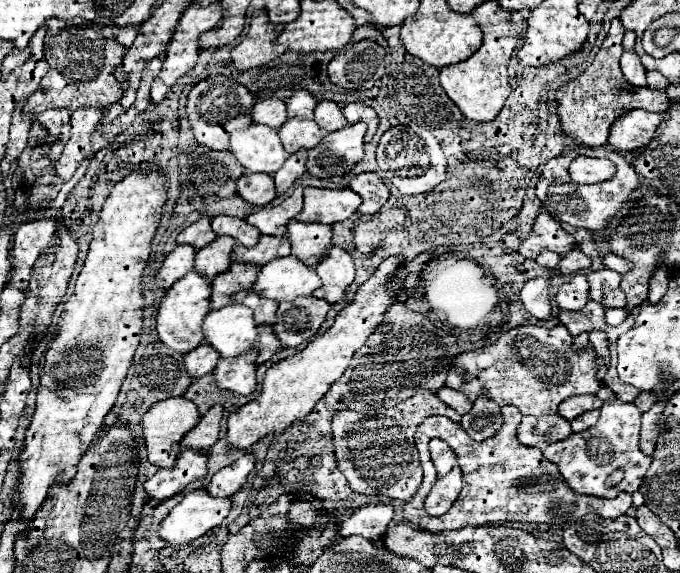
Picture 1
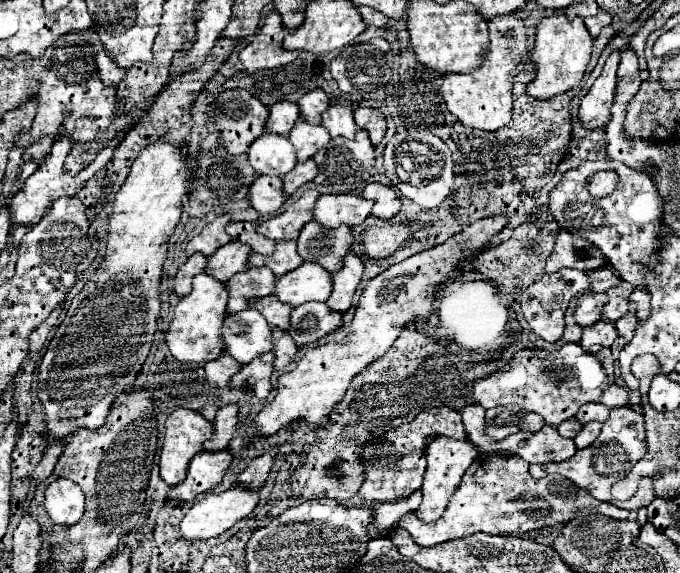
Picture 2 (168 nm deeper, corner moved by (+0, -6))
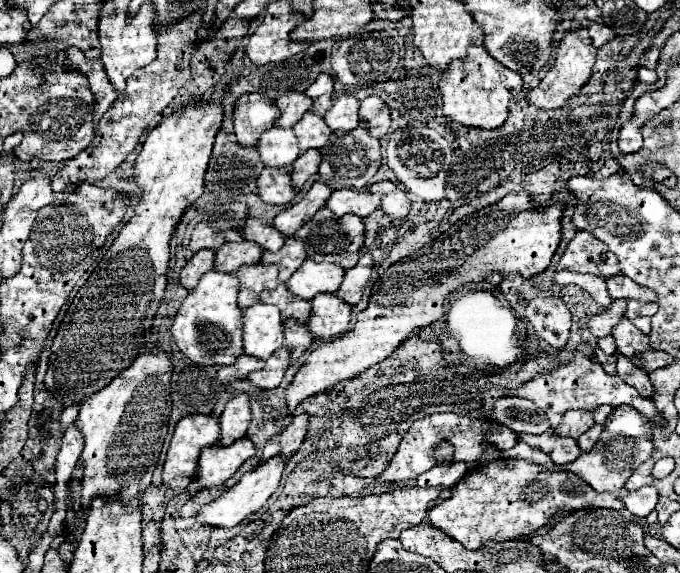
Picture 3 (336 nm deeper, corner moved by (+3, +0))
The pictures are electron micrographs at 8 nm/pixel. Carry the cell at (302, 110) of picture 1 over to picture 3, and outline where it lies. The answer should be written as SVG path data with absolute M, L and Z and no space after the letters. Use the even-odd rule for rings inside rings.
M320 74L316 78L316 82L306 90L306 96L312 98L310 110L318 116L324 116L328 112L328 108L332 106L332 92L334 92L334 86L332 86L330 74Z

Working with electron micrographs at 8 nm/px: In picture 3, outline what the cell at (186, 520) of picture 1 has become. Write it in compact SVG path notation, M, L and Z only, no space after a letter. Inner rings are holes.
M274 456L270 460L266 460L264 464L260 464L256 470L250 470L246 472L238 484L234 484L232 488L224 490L222 496L218 496L216 500L204 504L198 514L196 514L196 520L200 524L208 524L208 526L218 526L218 528L234 528L236 524L240 524L248 514L260 510L266 500L272 496L272 492L276 490L278 486L278 480L282 476L282 470L284 470L284 458L282 456Z

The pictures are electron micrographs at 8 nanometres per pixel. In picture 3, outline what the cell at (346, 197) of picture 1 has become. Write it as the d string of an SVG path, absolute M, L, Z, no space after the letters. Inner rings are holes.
M334 190L326 204L326 208L330 208L336 216L356 214L360 218L366 218L378 206L380 206L380 194L358 190Z

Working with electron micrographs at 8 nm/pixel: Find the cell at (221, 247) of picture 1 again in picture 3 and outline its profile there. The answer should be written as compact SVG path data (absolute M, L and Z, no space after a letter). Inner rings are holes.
M228 242L216 252L214 268L218 272L236 272L242 264L256 264L260 260L262 248L256 242Z

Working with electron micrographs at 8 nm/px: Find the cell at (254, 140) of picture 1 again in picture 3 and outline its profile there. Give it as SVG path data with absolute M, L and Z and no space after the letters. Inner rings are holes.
M272 126L268 132L264 132L256 144L256 150L260 152L260 158L266 166L280 168L290 166L298 156L298 140L292 128L278 128Z

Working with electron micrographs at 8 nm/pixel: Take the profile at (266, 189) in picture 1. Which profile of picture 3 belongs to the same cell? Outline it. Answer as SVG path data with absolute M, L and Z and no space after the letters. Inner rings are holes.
M290 166L284 168L264 168L258 180L258 196L266 204L290 204L296 190L290 184Z

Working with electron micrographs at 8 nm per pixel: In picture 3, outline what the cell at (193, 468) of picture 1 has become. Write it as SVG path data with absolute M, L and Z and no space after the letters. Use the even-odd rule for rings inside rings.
M240 438L230 446L208 446L198 458L198 470L194 482L198 488L210 488L224 484L248 458L256 454L250 440Z

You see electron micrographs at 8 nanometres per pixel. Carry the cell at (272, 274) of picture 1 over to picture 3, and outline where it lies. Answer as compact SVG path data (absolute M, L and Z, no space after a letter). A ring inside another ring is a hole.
M306 258L304 264L290 276L288 290L294 296L304 300L312 300L320 292L336 292L344 278L344 268L330 262L314 262Z

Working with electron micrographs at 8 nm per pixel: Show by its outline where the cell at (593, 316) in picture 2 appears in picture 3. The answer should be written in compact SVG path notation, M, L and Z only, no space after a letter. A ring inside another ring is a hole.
M614 300L608 308L604 308L604 312L590 316L588 320L588 330L594 336L608 336L612 334L612 328L618 324L618 320L622 318L622 312L626 308L626 300Z

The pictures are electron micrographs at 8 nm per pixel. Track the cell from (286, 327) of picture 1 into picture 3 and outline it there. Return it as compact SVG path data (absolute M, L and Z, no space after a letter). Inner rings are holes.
M320 294L310 300L312 316L306 320L306 328L314 338L334 338L348 330L350 306L334 294Z

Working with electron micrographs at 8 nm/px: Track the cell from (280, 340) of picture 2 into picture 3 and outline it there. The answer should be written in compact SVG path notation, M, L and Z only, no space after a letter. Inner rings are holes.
M290 320L284 322L284 338L286 338L286 346L292 350L290 360L298 360L302 352L308 350L310 344L314 342L314 336L306 330L304 324Z

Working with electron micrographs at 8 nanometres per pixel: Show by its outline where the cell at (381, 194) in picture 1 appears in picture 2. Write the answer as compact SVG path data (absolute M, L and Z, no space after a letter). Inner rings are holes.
M379 182L367 184L361 196L375 202L373 216L377 216L377 218L389 220L395 214L399 214L399 210L401 210L401 198L399 198L399 194L393 188L385 186L385 184L379 184Z

